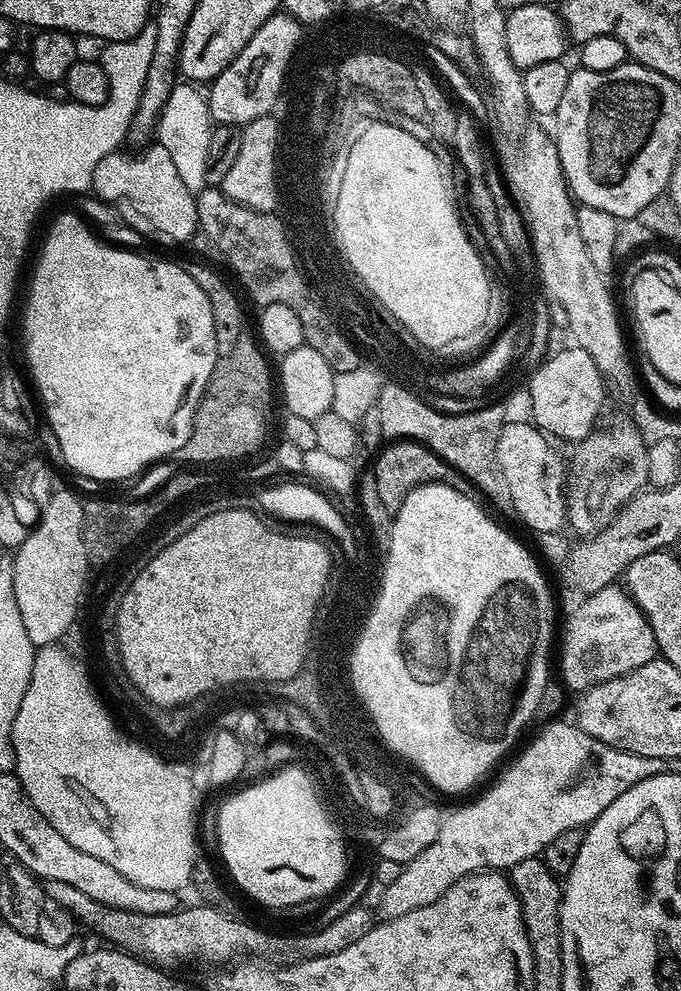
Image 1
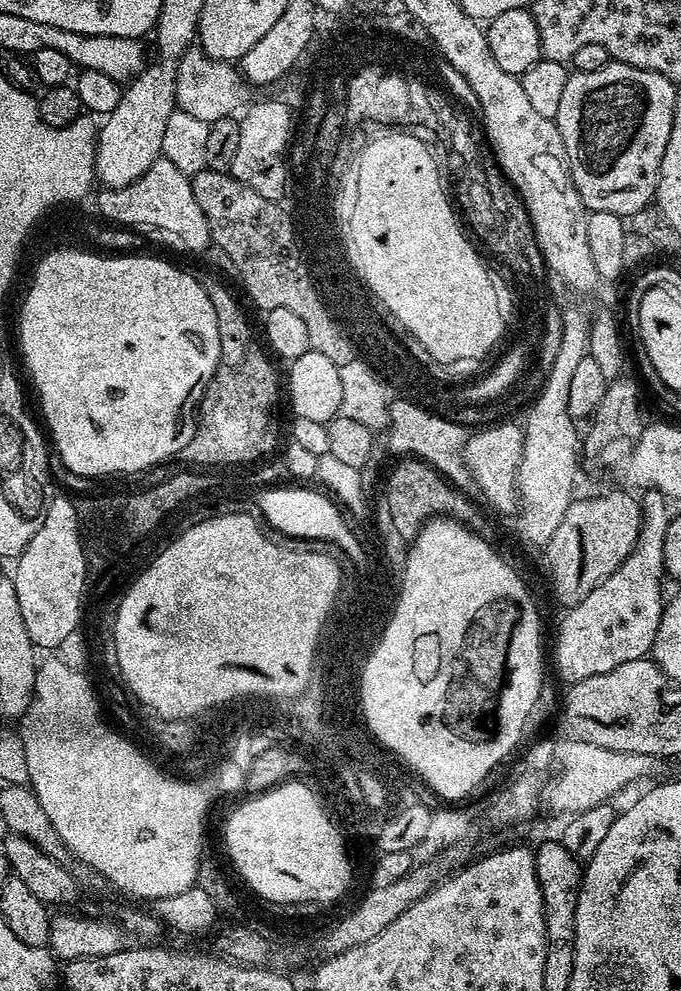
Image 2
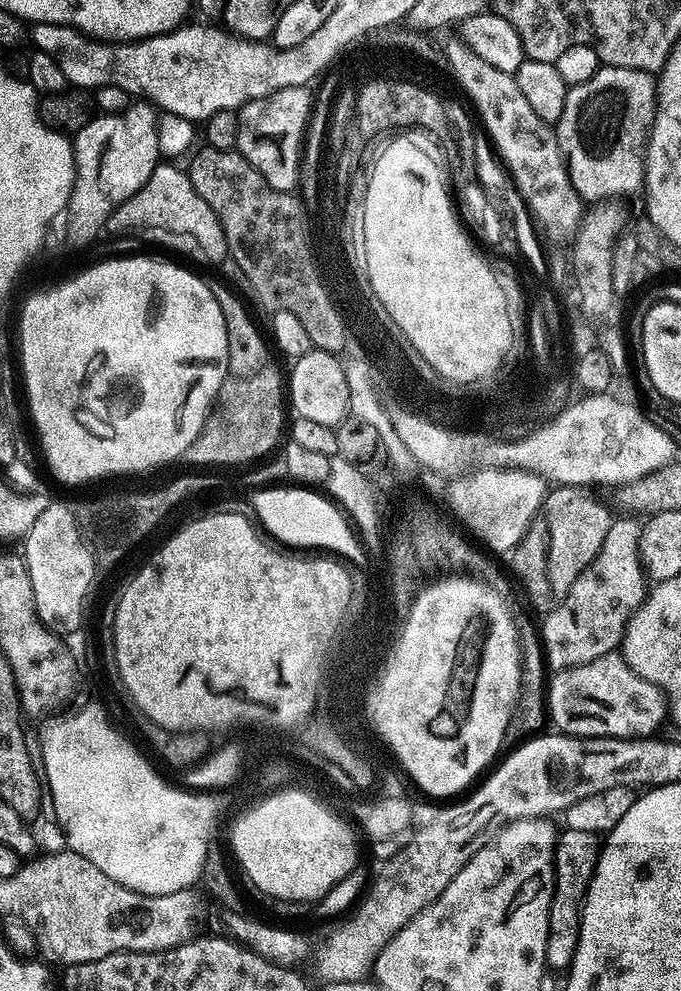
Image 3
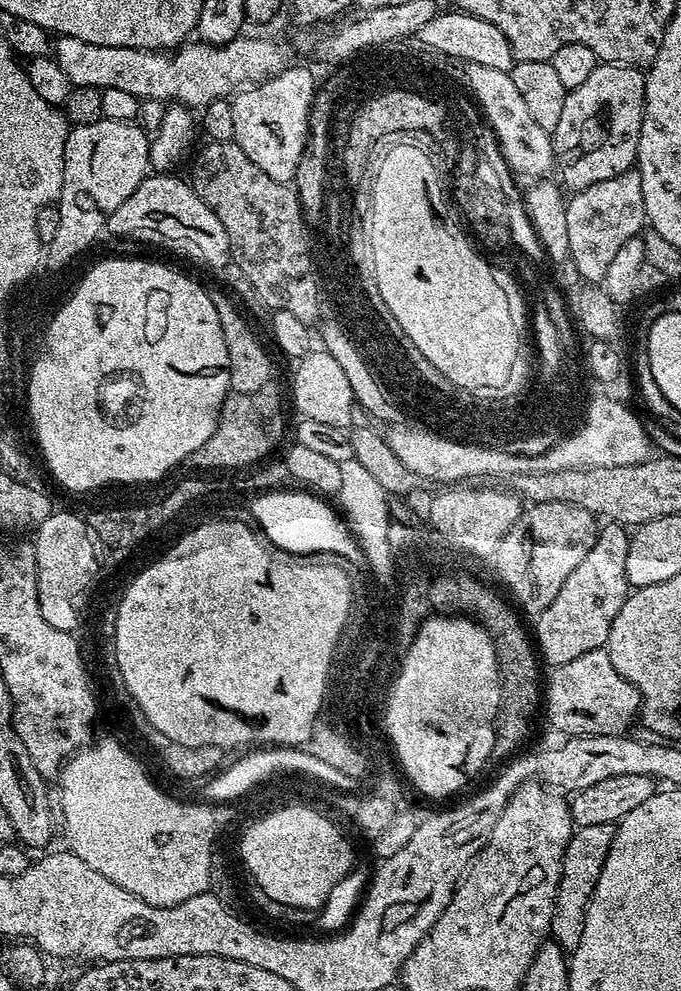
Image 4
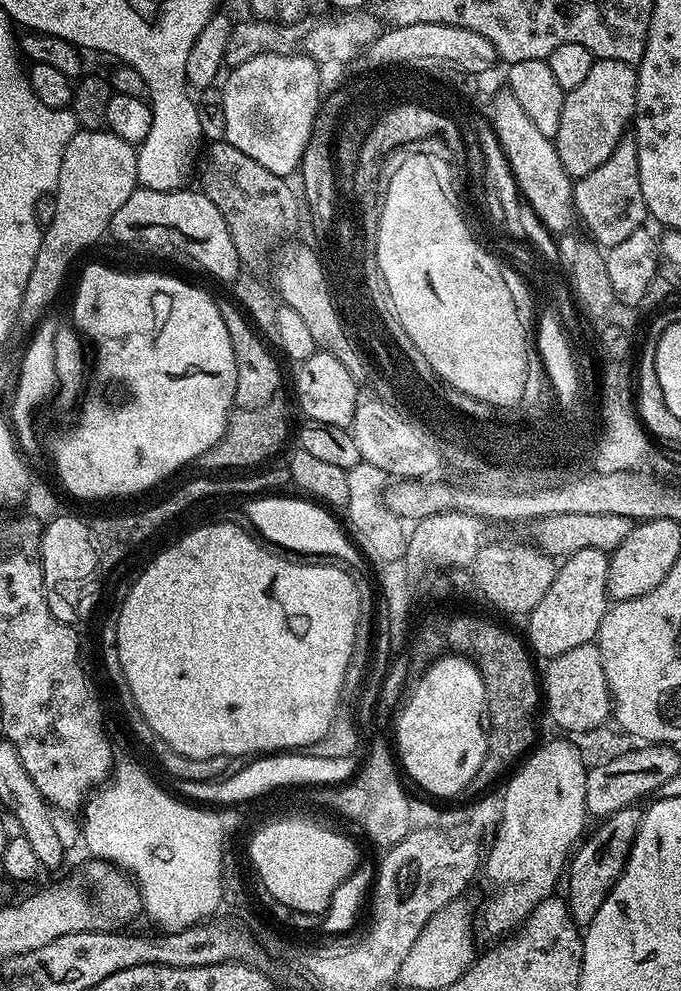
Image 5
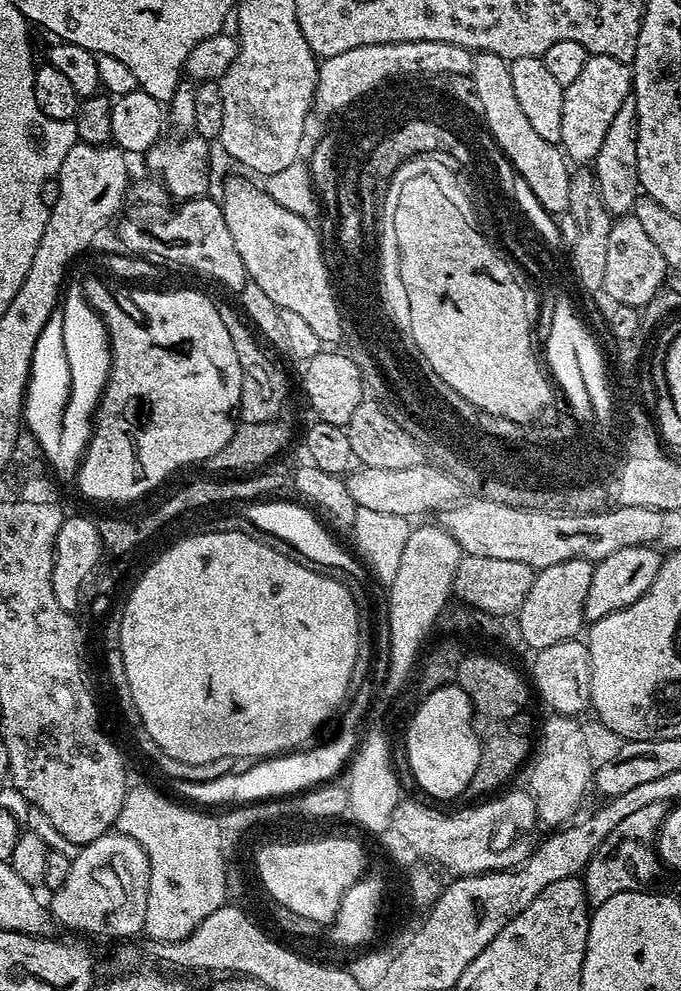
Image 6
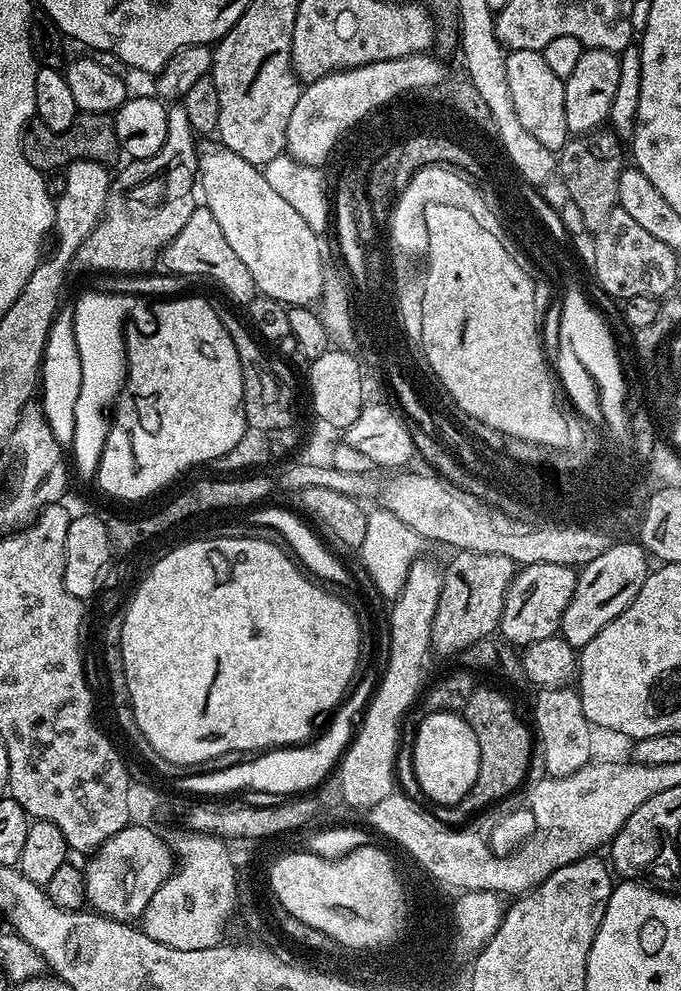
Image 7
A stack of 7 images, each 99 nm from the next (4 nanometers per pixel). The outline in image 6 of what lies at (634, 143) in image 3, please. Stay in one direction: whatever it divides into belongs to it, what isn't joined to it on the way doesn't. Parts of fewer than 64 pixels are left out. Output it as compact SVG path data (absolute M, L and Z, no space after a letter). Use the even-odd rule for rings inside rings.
M589 55L580 77L570 82L562 98L562 138L559 147L573 165L584 166L587 160L588 163L595 161L614 114L618 114L622 102L630 98L631 92L632 70L629 65L618 62L618 58Z

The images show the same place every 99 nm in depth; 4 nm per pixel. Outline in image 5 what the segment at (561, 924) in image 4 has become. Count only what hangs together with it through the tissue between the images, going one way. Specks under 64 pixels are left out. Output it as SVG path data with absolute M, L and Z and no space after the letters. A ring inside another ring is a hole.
M636 806L618 810L611 818L603 819L596 833L592 837L589 835L571 853L566 864L566 884L568 880L566 899L570 914L581 930L587 929L588 924L598 916L598 906L602 906L608 891L618 882L628 860L628 851L632 848L636 832L640 828L641 815L641 809Z

